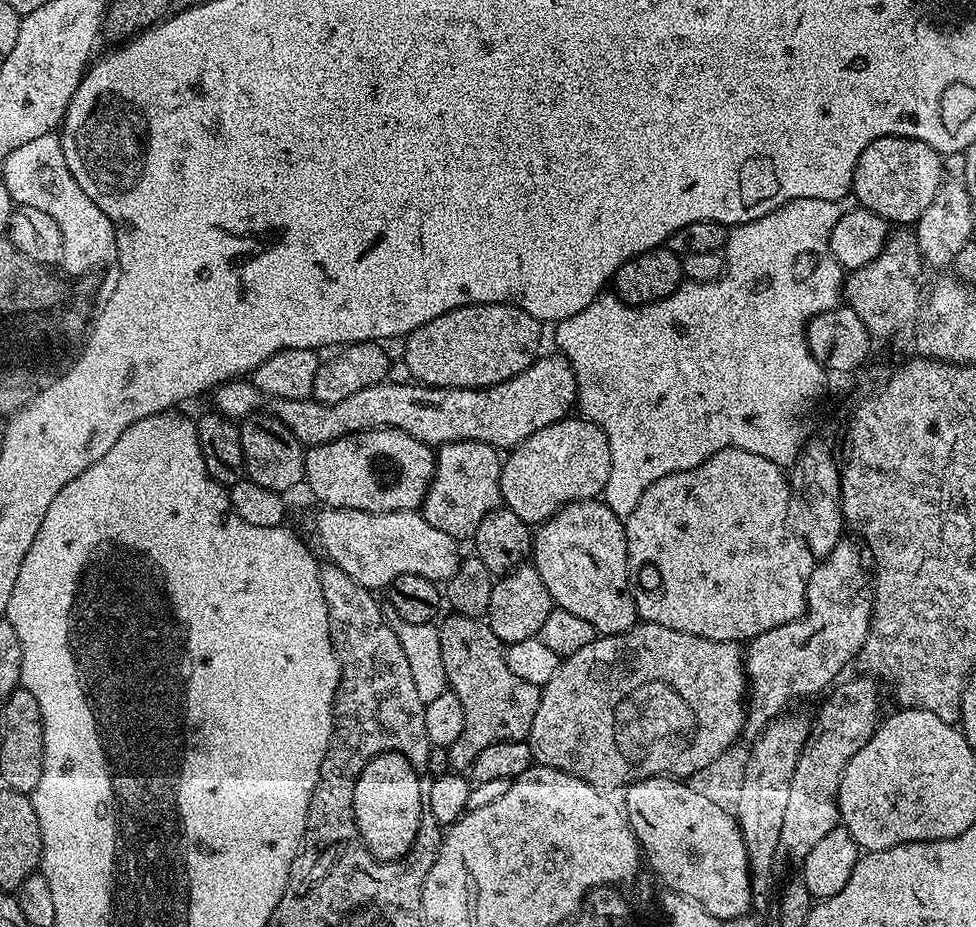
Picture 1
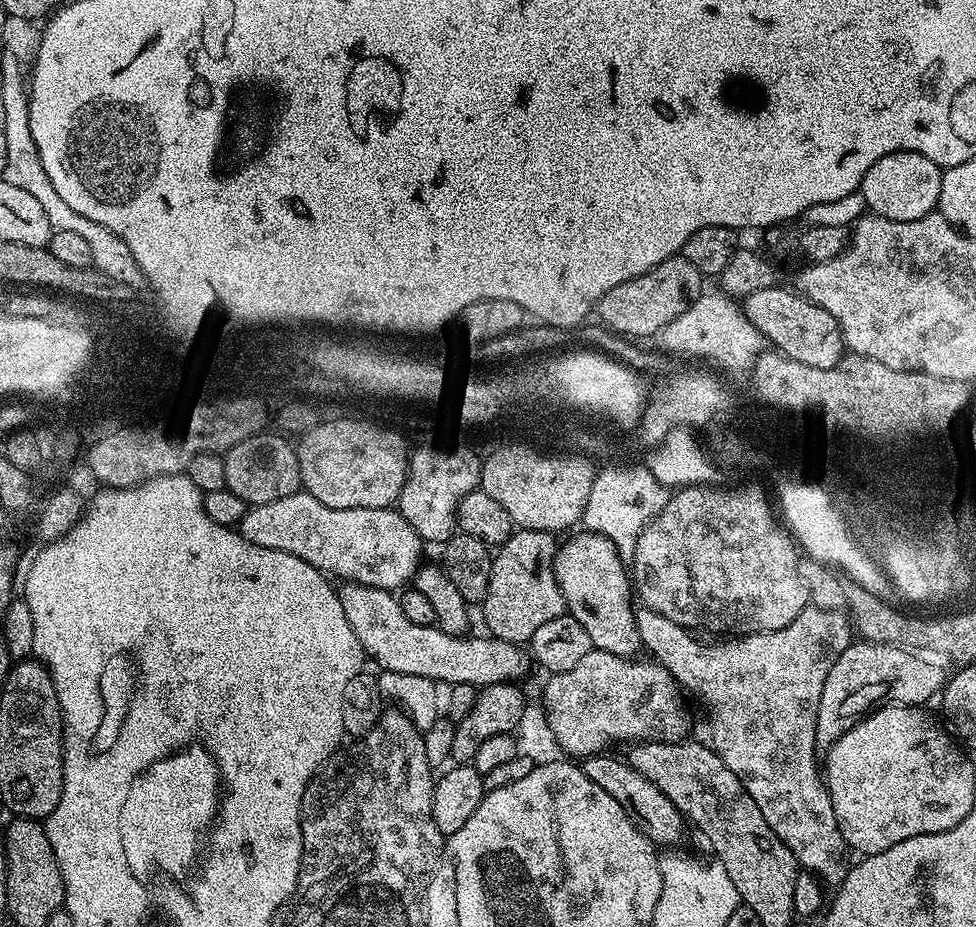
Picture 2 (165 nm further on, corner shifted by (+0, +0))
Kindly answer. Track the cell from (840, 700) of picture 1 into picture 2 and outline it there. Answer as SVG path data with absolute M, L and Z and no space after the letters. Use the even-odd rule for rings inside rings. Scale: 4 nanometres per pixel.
M865 639L853 642L848 645L846 650L842 650L842 654L838 654L838 662L834 662L834 666L830 666L830 674L826 674L826 682L822 686L822 698L818 702L818 726L816 727L817 749L831 748L834 742L838 742L838 738L842 738L842 734L846 734L859 720L869 715L883 701L880 699L891 688L904 688L905 694L912 696L911 703L913 705L927 705L927 700L935 692L937 695L941 691L942 676L940 680L939 670L930 661L923 660L920 656L923 655L899 644L878 644L875 640Z

